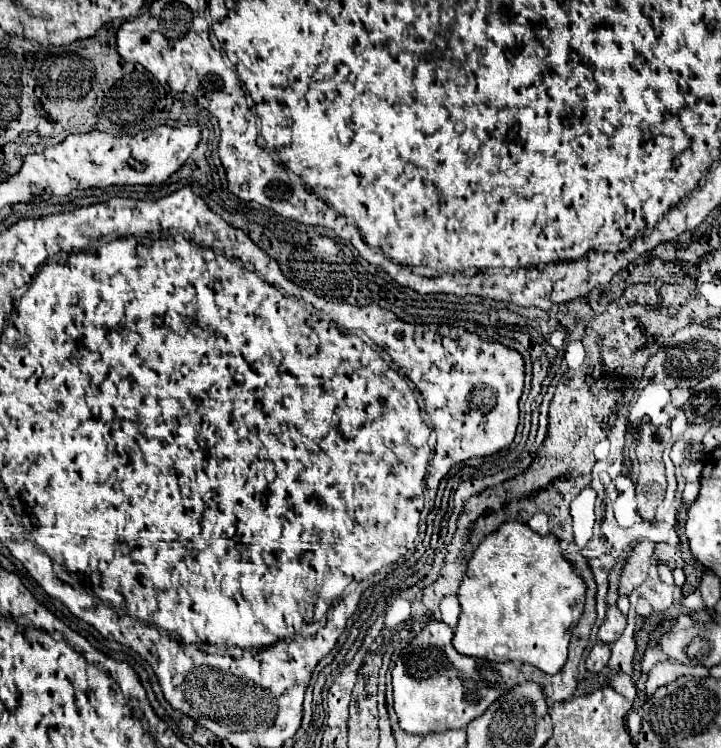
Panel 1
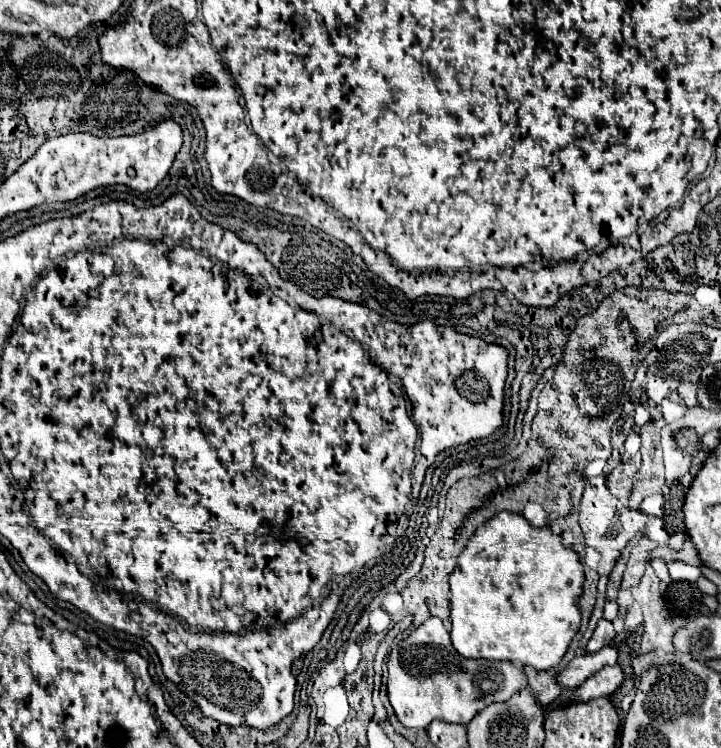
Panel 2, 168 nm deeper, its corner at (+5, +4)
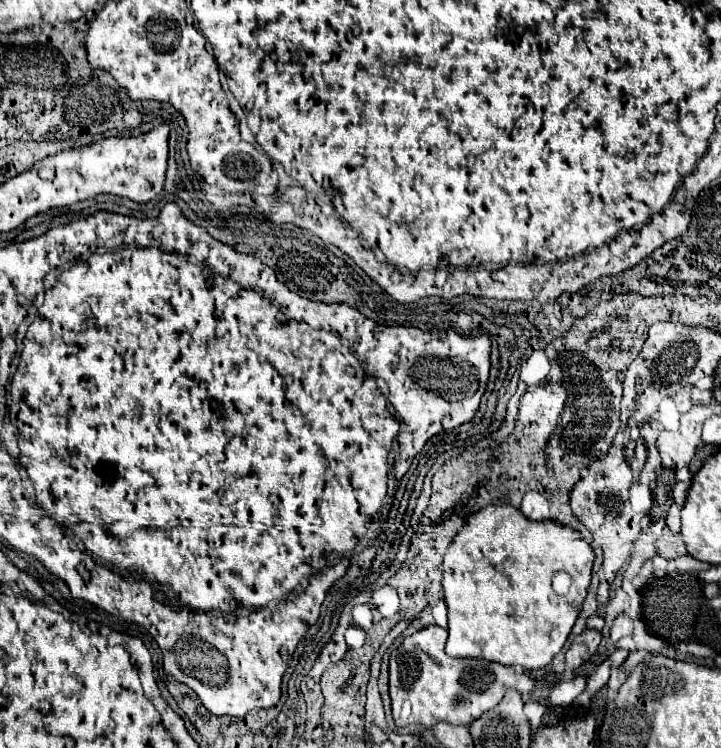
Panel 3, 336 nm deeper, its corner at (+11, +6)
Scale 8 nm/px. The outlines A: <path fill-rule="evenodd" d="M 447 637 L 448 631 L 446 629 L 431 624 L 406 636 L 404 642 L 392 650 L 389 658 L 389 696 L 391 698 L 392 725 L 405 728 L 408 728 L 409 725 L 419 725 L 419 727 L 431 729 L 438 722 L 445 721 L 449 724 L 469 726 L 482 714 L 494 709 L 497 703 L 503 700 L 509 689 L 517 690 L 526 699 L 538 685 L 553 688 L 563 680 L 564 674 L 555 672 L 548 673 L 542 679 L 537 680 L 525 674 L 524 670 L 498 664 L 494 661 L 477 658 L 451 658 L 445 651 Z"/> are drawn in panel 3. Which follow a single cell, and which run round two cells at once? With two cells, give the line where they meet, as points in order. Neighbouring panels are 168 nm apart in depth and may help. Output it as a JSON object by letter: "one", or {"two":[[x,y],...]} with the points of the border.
{"A":"one"}

